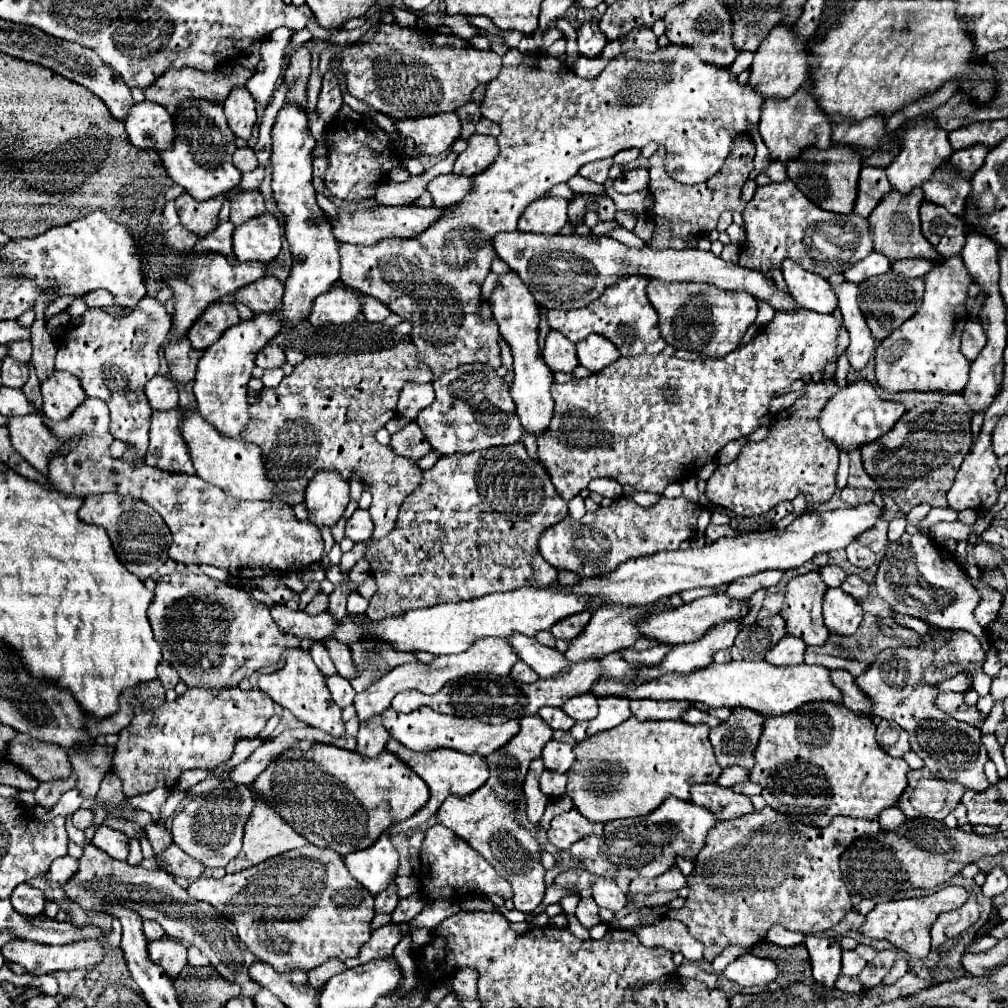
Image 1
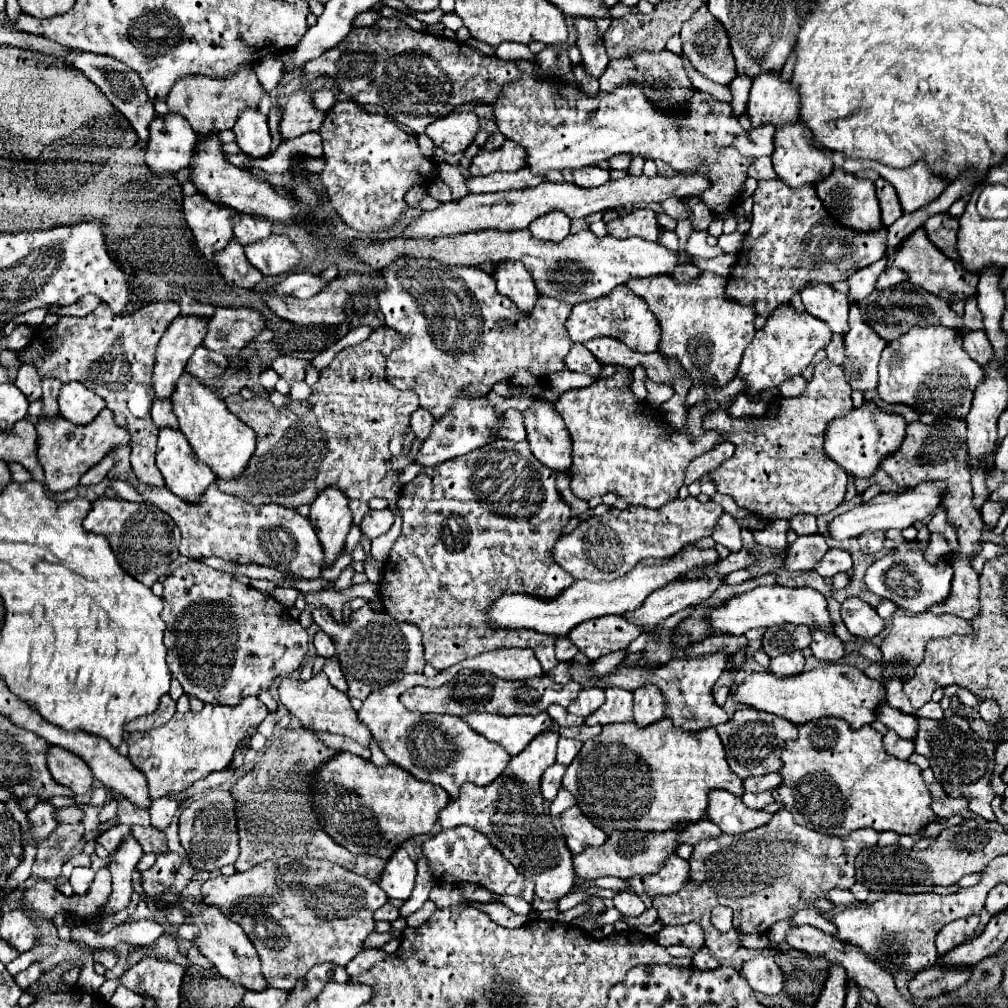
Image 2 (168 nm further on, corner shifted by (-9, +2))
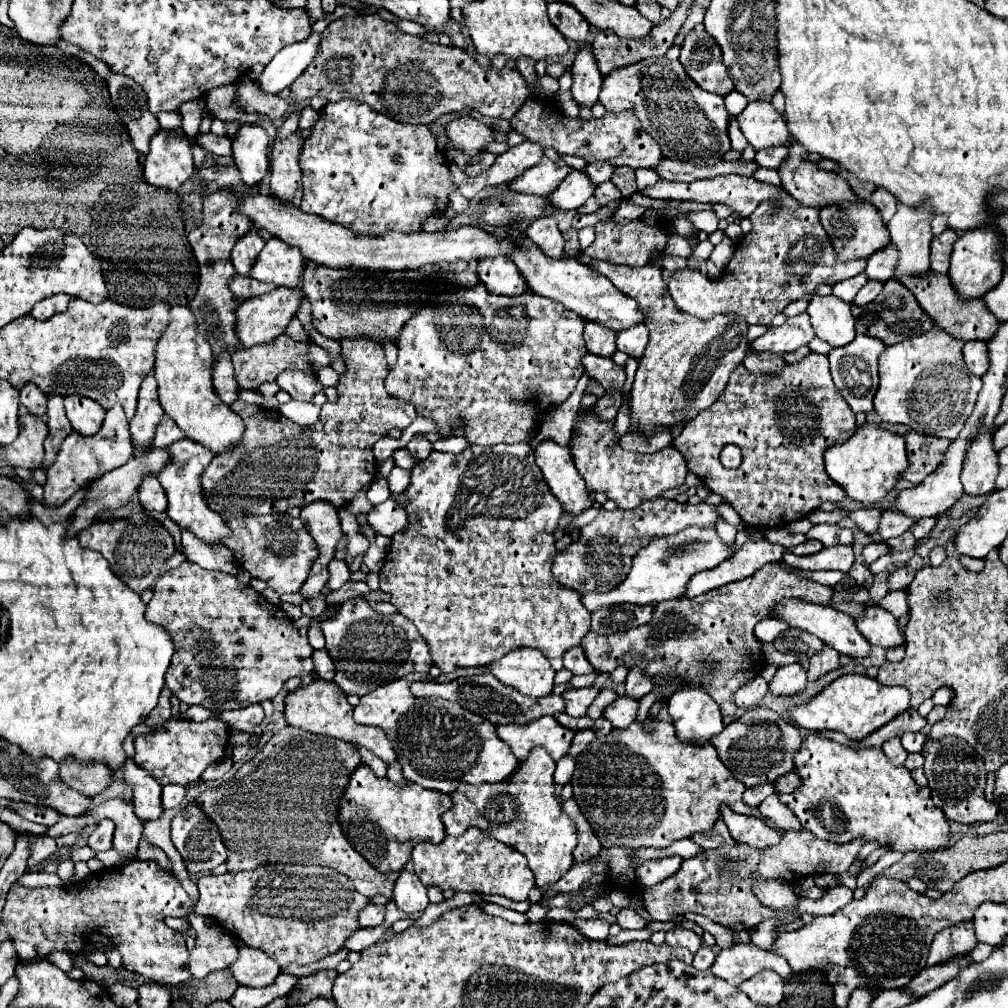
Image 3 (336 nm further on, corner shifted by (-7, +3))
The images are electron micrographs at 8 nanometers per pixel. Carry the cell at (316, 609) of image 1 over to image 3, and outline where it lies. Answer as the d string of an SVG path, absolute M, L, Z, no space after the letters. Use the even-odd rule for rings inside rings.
M352 598L348 602L344 602L340 606L340 612L326 622L320 622L320 628L324 632L326 638L326 650L330 654L330 658L338 664L336 668L336 676L334 676L334 684L348 696L348 694L356 694L356 696L364 696L368 692L372 692L374 688L388 684L392 680L398 680L410 672L428 672L432 666L430 660L430 650L426 648L426 640L422 640L422 636L416 632L416 626L406 620L402 614L380 614L376 610L372 610L368 606L368 602L364 598ZM344 664L350 664L348 668L342 668Z

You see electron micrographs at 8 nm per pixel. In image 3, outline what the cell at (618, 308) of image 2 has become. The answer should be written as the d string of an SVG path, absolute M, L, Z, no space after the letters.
M638 324L634 328L628 328L624 332L618 332L618 350L640 360L644 354L644 348L648 344L648 328L644 324Z

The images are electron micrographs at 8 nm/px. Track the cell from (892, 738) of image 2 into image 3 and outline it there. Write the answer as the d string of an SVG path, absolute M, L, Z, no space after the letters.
M888 740L888 742L884 742L882 752L886 754L886 758L888 758L894 766L902 766L904 760L906 760L906 756L908 756L908 752L902 748L902 742L900 742L900 740Z

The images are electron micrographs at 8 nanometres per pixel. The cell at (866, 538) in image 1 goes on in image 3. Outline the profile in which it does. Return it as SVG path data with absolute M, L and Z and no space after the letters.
M906 532L906 534L898 536L898 538L890 538L888 546L892 550L914 550L916 548L916 538L912 536L912 532Z

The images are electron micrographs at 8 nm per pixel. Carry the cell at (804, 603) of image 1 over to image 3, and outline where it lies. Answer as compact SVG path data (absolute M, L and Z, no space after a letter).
M824 646L824 650L822 650L820 654L816 654L816 656L810 658L808 680L814 682L814 680L818 680L820 676L836 670L836 668L840 666L838 658L840 658L840 656L838 656L838 652L834 652L834 648L826 648L826 646Z

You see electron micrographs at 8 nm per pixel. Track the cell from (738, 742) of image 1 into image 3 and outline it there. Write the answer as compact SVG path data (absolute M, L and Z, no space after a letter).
M766 708L748 710L742 720L728 724L718 736L710 740L716 748L724 766L732 772L736 780L740 780L746 788L756 784L774 782L778 776L784 776L794 770L794 752L802 746L802 738L798 728L784 722L776 712Z

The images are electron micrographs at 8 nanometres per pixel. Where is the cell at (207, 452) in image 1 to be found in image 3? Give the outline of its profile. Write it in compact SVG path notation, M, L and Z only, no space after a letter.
M172 306L170 308L170 324L160 336L156 344L156 360L154 360L154 376L158 382L158 398L164 408L164 412L186 432L186 438L200 442L202 446L210 448L212 452L220 454L230 448L234 448L244 434L244 420L230 410L222 400L218 400L218 394L214 392L212 386L212 366L214 366L214 356L210 352L210 344L196 332L196 320L194 314L190 312L188 306Z

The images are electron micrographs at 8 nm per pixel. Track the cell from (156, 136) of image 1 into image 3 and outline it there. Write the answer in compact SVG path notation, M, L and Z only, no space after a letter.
M160 130L150 142L150 152L144 164L144 180L156 188L178 190L192 176L192 144L182 134L168 134Z

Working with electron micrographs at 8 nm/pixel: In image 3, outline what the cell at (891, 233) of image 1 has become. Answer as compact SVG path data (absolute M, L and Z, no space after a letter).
M930 272L928 276L922 278L912 278L912 276L904 276L900 278L902 284L916 296L920 308L926 312L926 316L930 316L930 320L942 328L944 332L948 332L950 336L958 338L958 340L982 340L988 342L990 336L994 336L994 332L998 330L998 320L994 318L994 314L986 308L986 304L982 300L958 300L958 294L954 292L950 278L944 274L936 274Z

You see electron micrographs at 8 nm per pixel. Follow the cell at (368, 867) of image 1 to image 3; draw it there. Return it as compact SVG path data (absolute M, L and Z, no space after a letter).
M406 870L400 872L400 878L394 884L394 896L392 896L392 900L406 914L422 912L430 904L428 896L426 896L426 888L418 880L418 876L410 874Z

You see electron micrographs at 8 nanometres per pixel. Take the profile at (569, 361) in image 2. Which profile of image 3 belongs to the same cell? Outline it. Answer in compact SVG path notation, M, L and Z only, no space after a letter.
M586 354L582 358L586 372L602 384L602 388L608 390L622 390L624 380L626 380L626 372L622 366L614 364L612 358L602 358L602 356L594 356L594 354Z

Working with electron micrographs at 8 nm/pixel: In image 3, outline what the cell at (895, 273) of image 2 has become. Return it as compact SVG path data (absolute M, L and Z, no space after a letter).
M870 280L866 286L862 286L860 290L858 290L858 294L854 296L854 300L852 300L852 304L856 304L856 306L866 306L868 302L872 302L880 292L882 292L882 282L876 282L876 280Z

